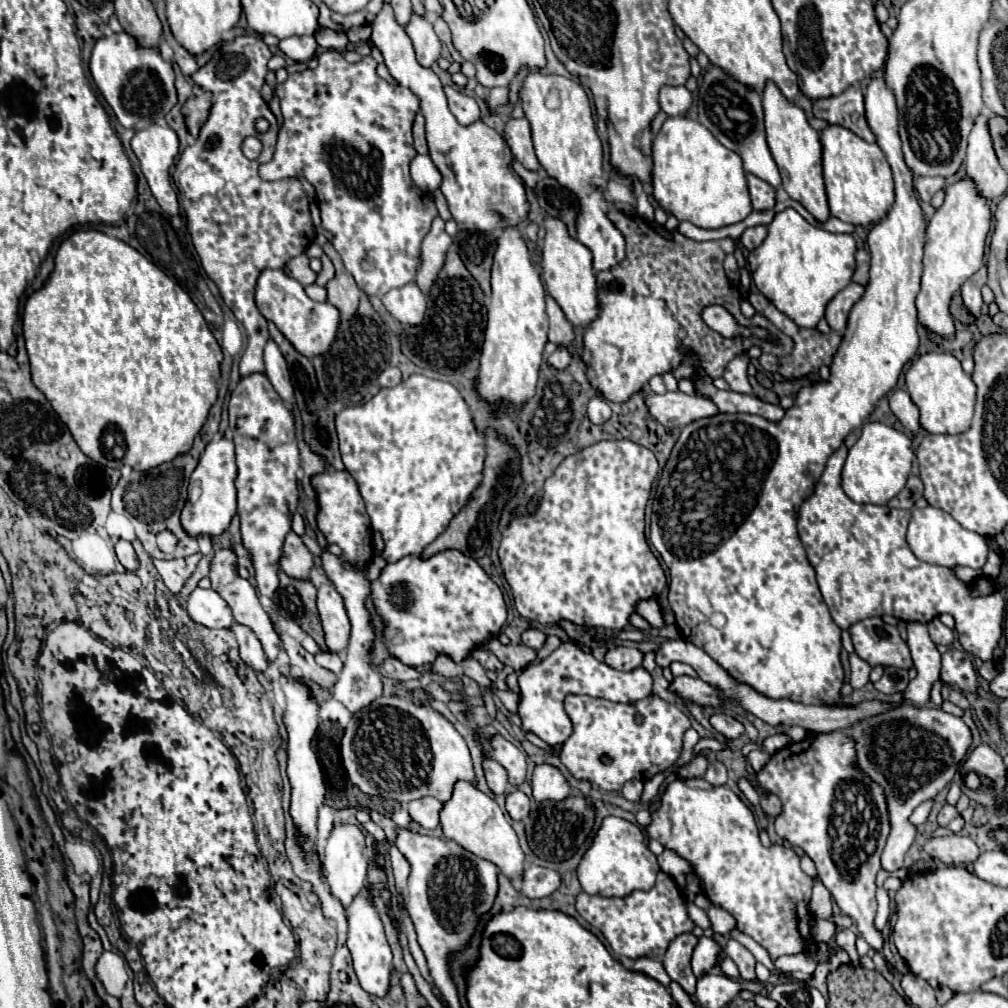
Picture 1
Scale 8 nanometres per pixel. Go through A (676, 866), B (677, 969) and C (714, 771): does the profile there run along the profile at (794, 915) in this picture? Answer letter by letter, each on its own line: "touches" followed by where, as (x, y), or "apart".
A: touches (683, 857)
B: apart
C: touches (712, 784)

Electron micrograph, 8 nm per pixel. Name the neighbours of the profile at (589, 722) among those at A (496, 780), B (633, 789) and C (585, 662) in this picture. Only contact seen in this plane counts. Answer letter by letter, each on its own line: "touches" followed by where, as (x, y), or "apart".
A: apart
B: touches (629, 780)
C: touches (593, 697)

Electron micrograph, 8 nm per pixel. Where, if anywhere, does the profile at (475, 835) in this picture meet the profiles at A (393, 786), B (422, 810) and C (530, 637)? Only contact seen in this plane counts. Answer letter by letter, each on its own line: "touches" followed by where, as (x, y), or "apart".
A: touches (452, 787)
B: touches (439, 813)
C: apart

